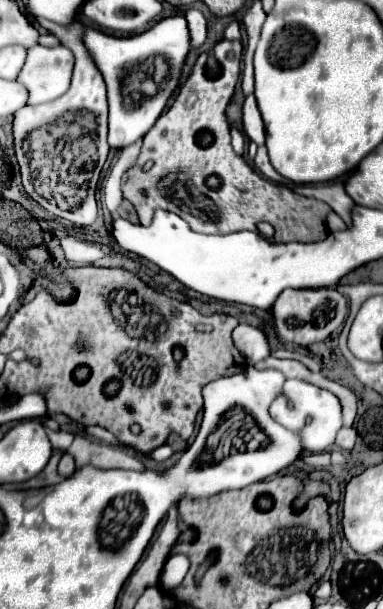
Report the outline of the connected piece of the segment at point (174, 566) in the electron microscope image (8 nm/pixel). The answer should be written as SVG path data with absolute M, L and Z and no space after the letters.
M182 554L168 558L160 577L163 588L169 591L169 589L177 587L183 581L189 567L189 559Z

